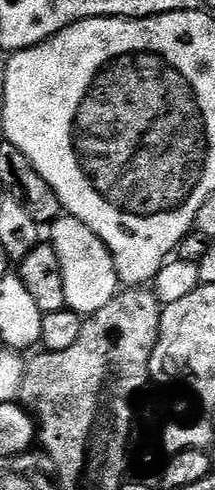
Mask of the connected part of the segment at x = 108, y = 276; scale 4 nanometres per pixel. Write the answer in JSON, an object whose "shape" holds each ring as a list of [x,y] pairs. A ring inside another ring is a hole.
{"shape":[[[70,216],[56,218],[50,223],[49,230],[49,245],[57,252],[67,309],[80,316],[90,316],[105,308],[105,304],[109,304],[109,300],[113,300],[121,290],[113,256],[107,251],[106,244],[89,227],[81,224],[81,220]]]}

